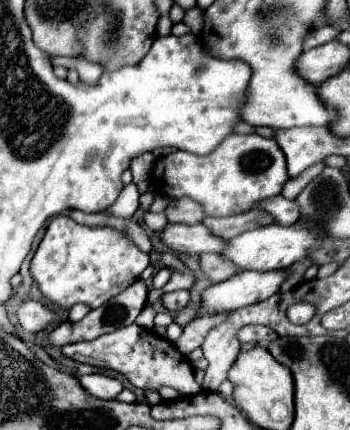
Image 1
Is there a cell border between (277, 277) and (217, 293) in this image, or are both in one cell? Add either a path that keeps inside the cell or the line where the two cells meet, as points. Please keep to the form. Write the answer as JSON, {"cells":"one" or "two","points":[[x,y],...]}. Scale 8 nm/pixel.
{"cells":"one","points":[[247,291]]}

